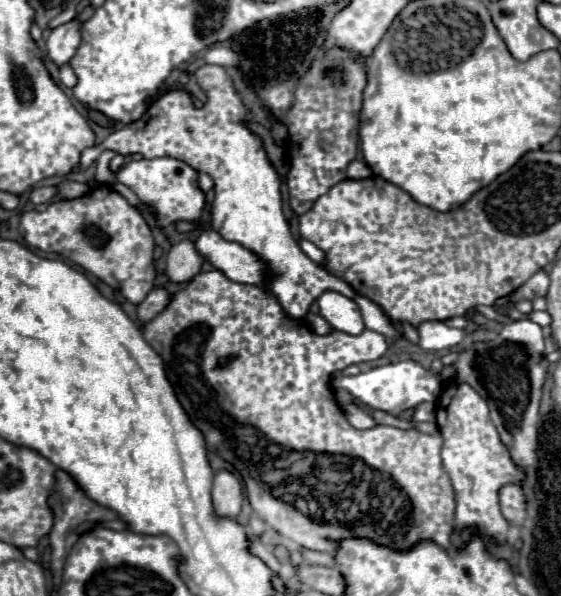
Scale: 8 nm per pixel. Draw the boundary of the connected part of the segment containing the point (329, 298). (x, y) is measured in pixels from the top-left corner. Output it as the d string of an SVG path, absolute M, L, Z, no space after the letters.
M328 290L318 298L318 306L320 306L320 314L330 322L334 330L354 336L364 330L360 308L356 306L354 300L346 298L344 294Z

